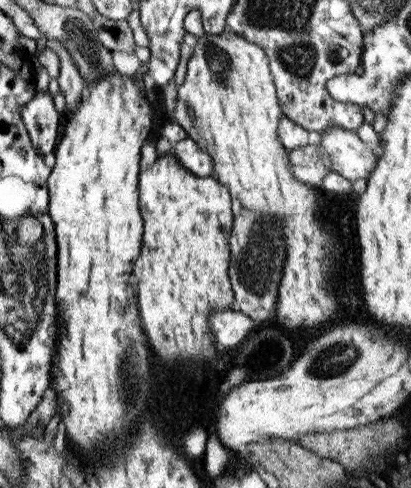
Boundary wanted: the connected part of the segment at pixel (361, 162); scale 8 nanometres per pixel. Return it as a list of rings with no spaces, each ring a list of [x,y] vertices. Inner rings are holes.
[[[333,125],[322,133],[320,147],[331,159],[331,169],[351,182],[368,179],[379,160],[356,131]]]

